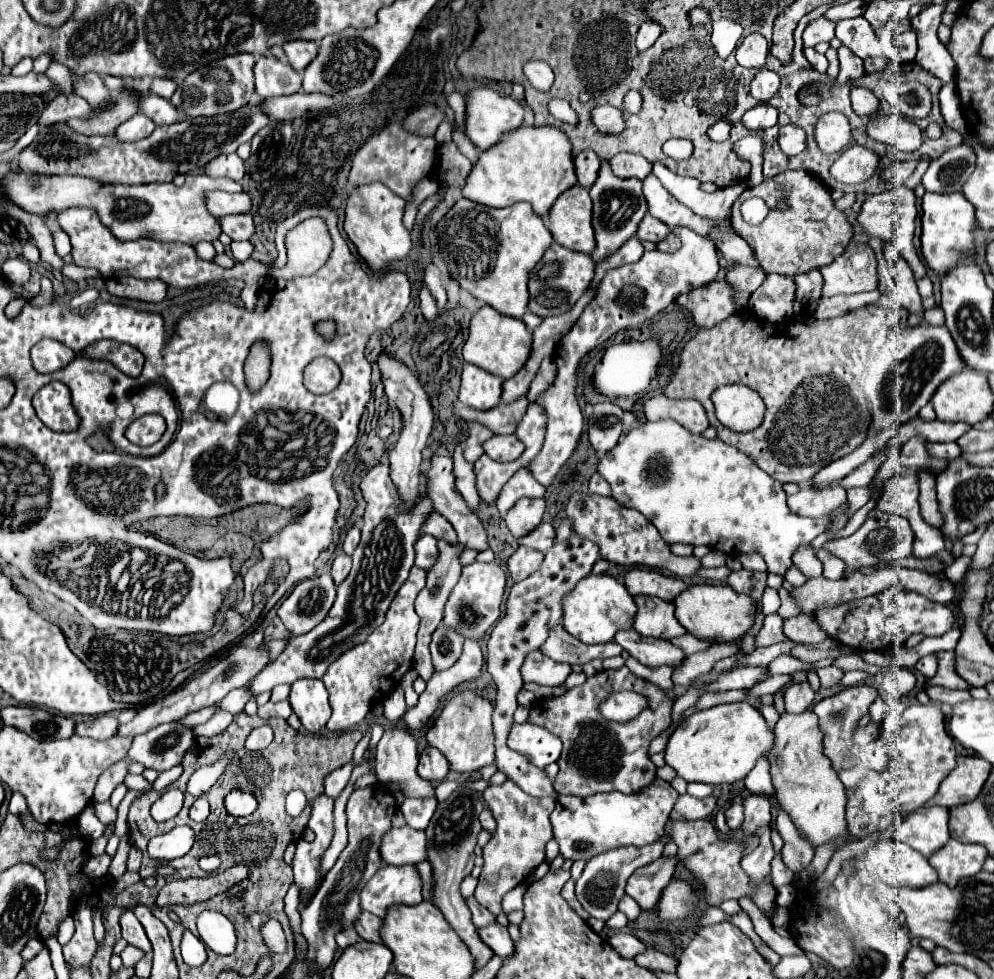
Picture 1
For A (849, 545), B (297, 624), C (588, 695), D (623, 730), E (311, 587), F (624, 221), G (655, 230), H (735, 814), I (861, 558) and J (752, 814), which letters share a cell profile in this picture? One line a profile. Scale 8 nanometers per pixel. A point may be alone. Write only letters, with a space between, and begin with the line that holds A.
A I
B E
C D
F
G
H
J

